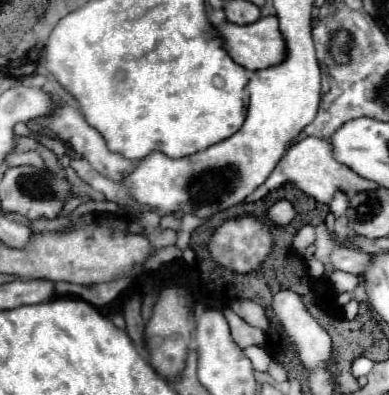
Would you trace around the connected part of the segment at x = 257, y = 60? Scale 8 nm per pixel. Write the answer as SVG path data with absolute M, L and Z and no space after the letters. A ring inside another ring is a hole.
M261 17L257 23L251 23L251 25L223 23L223 25L215 25L215 31L217 31L217 37L223 39L223 47L229 53L229 57L237 65L245 67L247 71L257 71L257 69L277 65L285 57L285 41L279 33L277 17Z

